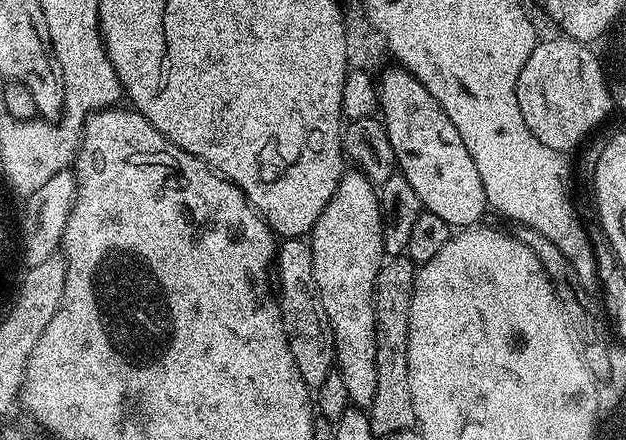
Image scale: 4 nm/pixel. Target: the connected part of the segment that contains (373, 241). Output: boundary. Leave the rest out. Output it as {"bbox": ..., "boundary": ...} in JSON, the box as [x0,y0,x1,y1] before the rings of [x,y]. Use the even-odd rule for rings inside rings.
{"bbox":[308,171,384,410],"boundary":[[[357,171],[343,172],[340,183],[336,187],[336,191],[332,195],[332,199],[328,199],[328,207],[324,207],[324,211],[320,215],[320,219],[316,219],[314,228],[308,234],[310,242],[310,250],[312,251],[312,267],[316,275],[316,287],[320,295],[320,303],[324,303],[324,312],[328,315],[328,323],[334,332],[334,359],[336,362],[336,371],[340,375],[340,379],[344,379],[344,388],[348,391],[348,399],[351,406],[355,409],[369,410],[372,399],[376,399],[376,335],[374,334],[374,284],[376,283],[376,275],[380,271],[384,260],[384,250],[382,247],[382,212],[378,206],[378,189],[372,184],[367,177]]]}

